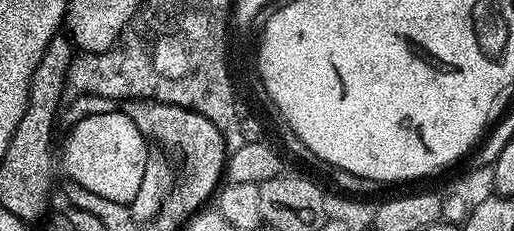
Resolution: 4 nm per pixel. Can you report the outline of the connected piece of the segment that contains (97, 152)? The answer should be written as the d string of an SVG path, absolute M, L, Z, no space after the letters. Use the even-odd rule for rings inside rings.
M122 112L97 113L72 125L65 140L65 153L62 156L60 153L59 160L65 163L65 172L72 183L97 194L110 205L129 206L147 183L145 168L150 158L146 133L137 132L136 122Z

